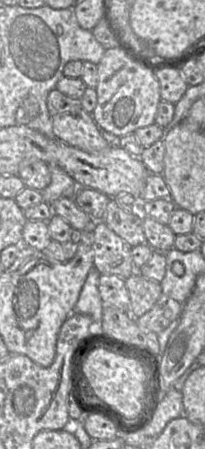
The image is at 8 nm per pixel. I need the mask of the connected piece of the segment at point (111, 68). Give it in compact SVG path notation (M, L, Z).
M123 46L106 49L97 67L97 104L91 115L100 128L121 137L155 123L158 104L161 101L156 71L130 56Z

